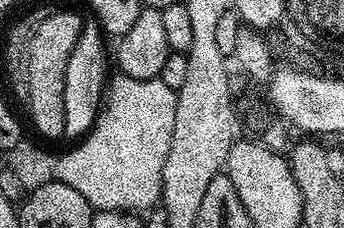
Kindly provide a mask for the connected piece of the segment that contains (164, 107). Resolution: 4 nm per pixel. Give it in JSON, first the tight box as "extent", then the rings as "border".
{"extent":[53,73,177,212],"border":[[[118,73],[116,77],[104,91],[97,119],[88,134],[74,145],[78,145],[74,150],[58,157],[53,178],[67,184],[67,188],[75,188],[75,192],[87,199],[94,211],[145,212],[156,207],[161,197],[163,164],[167,164],[167,152],[171,152],[171,132],[175,128],[177,91],[167,88],[167,84],[163,84],[160,78],[135,80],[122,73]]]}

